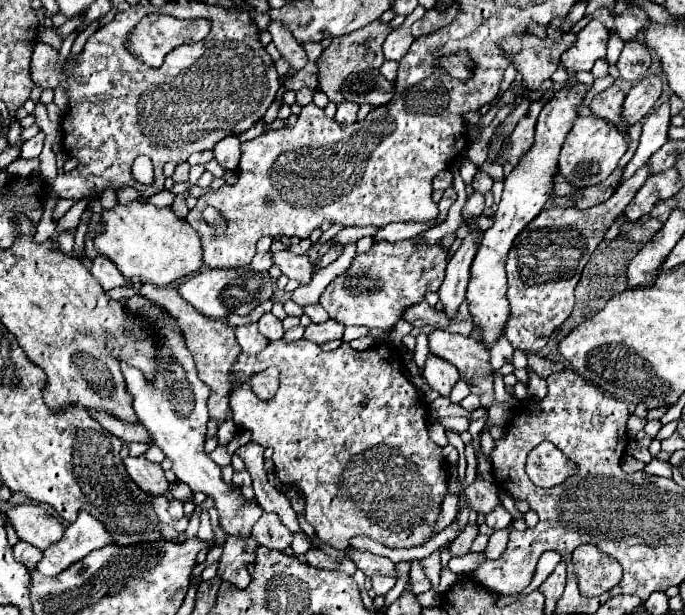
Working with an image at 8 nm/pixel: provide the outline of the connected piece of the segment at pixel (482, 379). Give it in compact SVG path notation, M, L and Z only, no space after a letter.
M434 330L428 334L430 354L454 364L462 380L470 386L470 392L480 396L482 406L494 404L494 370L490 366L490 350L484 348L472 336L450 334Z

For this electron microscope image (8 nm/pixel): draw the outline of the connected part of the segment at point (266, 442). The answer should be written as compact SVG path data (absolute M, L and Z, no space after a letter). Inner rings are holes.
M276 340L270 342L270 346L266 346L262 350L262 354L256 354L256 358L252 358L250 354L240 354L234 362L234 386L230 392L230 408L234 412L234 422L238 428L248 428L252 432L252 440L256 444L262 444L264 448L272 448L274 450L274 472L280 478L282 484L288 486L296 486L304 498L306 498L306 520L316 528L316 536L330 544L332 548L338 550L346 550L350 546L350 538L352 536L368 536L388 548L412 548L412 546L420 546L424 542L428 542L432 538L432 528L434 522L438 518L440 512L440 504L444 500L444 496L448 494L448 472L446 472L446 460L442 456L442 448L436 446L430 436L428 436L428 410L424 408L424 400L420 398L418 390L414 388L414 384L402 374L404 372L404 364L400 360L400 356L388 346L388 344L376 344L364 352L352 350L350 344L342 344L338 350L334 352L324 352L320 350L318 344L308 342L308 340L296 340L296 342L284 342L284 340ZM276 366L280 370L280 388L278 394L268 400L262 402L258 396L254 396L248 380L250 376L254 376L259 372Z

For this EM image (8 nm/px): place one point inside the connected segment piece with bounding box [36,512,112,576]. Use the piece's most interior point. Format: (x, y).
(86, 534)

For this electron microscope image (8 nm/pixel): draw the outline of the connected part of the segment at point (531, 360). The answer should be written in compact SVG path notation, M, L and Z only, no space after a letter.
M528 354L528 368L540 378L548 378L552 372L560 372L564 368L562 362L550 362L538 354Z

